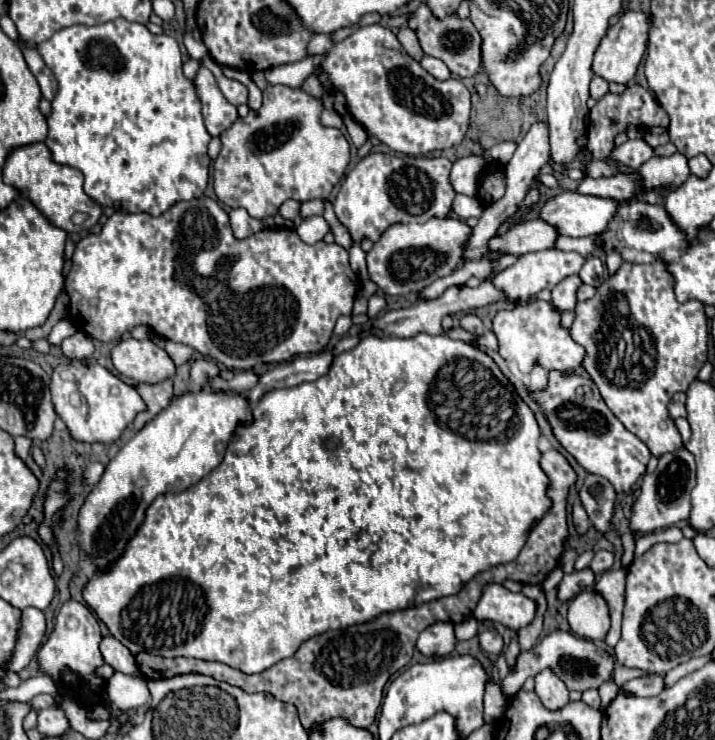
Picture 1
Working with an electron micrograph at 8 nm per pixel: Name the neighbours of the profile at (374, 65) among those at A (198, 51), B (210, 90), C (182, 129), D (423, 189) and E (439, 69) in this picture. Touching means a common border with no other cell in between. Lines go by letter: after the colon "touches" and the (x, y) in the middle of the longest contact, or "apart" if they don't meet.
A: apart
B: apart
C: apart
D: touches (412, 154)
E: touches (431, 74)

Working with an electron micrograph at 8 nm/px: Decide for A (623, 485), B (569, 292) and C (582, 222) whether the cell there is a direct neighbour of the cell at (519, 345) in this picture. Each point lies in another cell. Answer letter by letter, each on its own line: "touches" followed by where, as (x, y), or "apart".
A: touches (561, 371)
B: touches (555, 306)
C: apart

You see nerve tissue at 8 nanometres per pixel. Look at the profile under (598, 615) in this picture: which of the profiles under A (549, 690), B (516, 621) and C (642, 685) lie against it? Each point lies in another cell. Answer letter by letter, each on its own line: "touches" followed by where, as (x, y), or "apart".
A: apart
B: apart
C: apart

